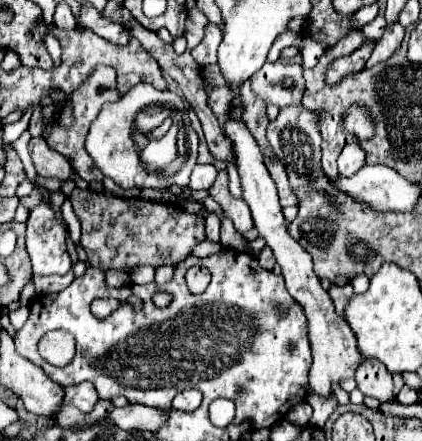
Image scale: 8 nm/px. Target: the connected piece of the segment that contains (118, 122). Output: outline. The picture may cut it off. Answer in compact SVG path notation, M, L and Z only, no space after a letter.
M137 83L129 93L125 93L121 97L121 101L115 101L111 105L105 105L99 113L99 117L93 121L89 135L87 135L87 153L91 155L91 159L95 161L95 165L101 169L101 173L105 177L111 177L119 187L123 189L131 189L135 187L135 177L141 173L141 161L139 155L135 151L135 143L133 143L133 121L135 115L147 107L147 105L167 105L167 107L181 107L181 99L165 89L165 91L157 91L153 85L149 83Z

